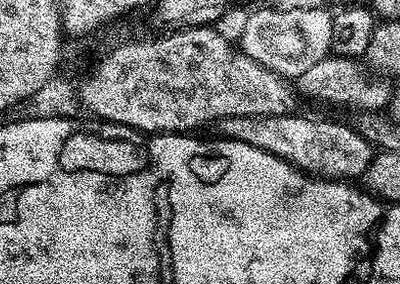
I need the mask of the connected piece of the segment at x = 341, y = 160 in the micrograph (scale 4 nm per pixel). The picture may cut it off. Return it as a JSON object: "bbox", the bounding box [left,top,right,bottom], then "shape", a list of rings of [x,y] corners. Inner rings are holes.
{"bbox":[218,112,374,179],"shape":[[[295,112],[282,115],[266,115],[265,117],[227,117],[218,123],[223,136],[229,141],[250,143],[250,147],[258,147],[262,151],[270,151],[270,155],[278,155],[278,159],[289,161],[295,169],[300,169],[317,179],[353,179],[363,176],[366,167],[374,156],[374,146],[351,124],[343,125],[340,121],[319,121],[316,117],[296,117]]]}

